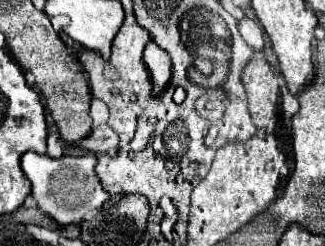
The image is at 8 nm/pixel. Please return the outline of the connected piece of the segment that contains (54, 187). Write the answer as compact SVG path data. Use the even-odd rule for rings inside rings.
M29 150L21 156L21 168L31 182L31 194L37 200L37 206L61 226L79 224L87 212L101 208L109 200L109 194L103 190L95 174L95 164L97 158L93 154L49 158L47 154L35 154Z

